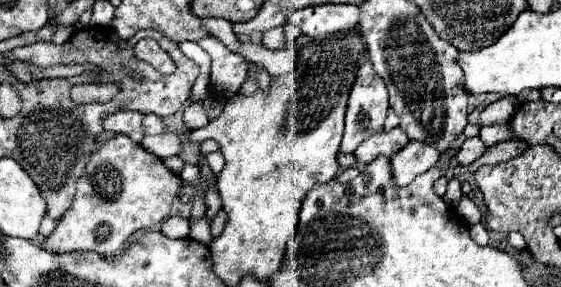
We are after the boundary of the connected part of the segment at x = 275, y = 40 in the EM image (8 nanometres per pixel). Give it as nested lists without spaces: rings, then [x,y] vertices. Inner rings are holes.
[[[274,28],[262,34],[262,44],[266,48],[282,48],[286,44],[286,36],[284,36],[284,28]]]

